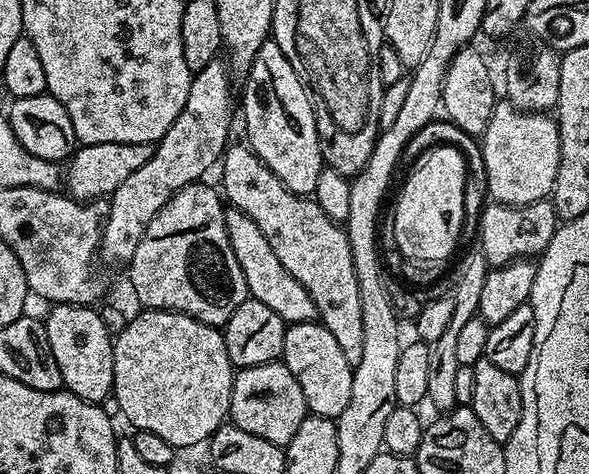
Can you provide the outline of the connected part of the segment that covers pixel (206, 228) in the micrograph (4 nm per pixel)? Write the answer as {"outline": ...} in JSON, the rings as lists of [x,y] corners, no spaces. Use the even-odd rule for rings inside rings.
{"outline":[[[197,181],[186,185],[160,210],[158,217],[146,225],[146,233],[142,233],[142,241],[138,241],[138,249],[134,257],[128,260],[126,270],[141,308],[177,311],[211,327],[223,328],[224,323],[230,321],[230,313],[234,313],[234,309],[238,309],[238,305],[242,305],[242,301],[250,296],[246,277],[242,277],[242,269],[238,265],[238,257],[234,257],[234,249],[230,249],[230,237],[226,233],[224,220],[226,207],[221,192],[206,184]]]}

